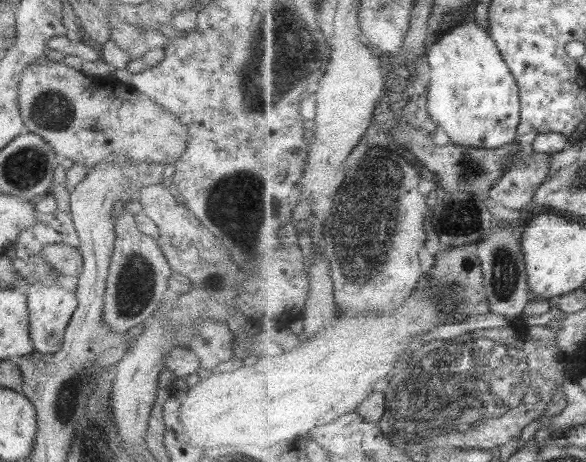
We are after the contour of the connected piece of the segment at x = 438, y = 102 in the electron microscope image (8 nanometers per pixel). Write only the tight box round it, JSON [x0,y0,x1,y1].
[427,16,523,149]

